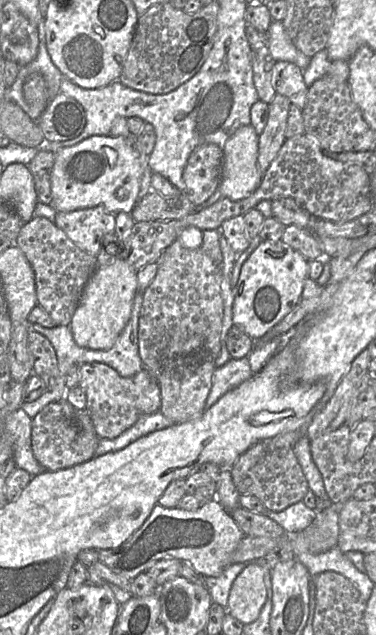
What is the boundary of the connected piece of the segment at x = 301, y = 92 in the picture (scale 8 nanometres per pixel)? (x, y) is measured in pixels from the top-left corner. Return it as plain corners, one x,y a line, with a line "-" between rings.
275,61
272,68
272,83
277,94
286,96
290,102
303,109
307,101
308,86
304,82
303,70
294,63

